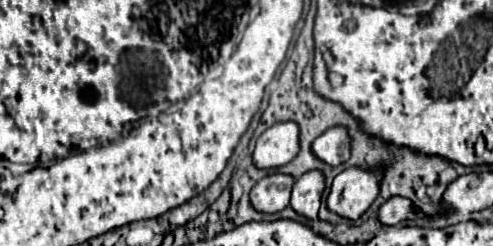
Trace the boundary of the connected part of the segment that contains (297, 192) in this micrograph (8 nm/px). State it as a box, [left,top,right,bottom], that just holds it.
[291,171,325,219]

